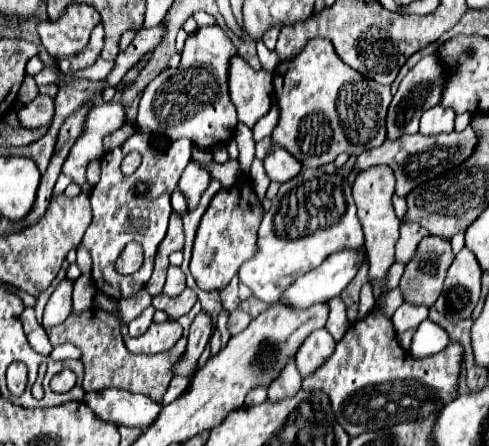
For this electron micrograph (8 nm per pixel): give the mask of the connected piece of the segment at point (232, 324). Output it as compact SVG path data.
M234 310L232 314L230 314L230 318L228 318L228 332L234 336L234 334L238 334L238 332L242 332L248 324L250 324L250 316L246 314L246 312L240 312L240 310Z

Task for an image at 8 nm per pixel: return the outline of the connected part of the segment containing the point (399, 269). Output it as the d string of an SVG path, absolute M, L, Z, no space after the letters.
M394 262L394 264L392 264L392 268L388 270L386 286L388 286L388 288L396 288L396 286L398 286L398 282L400 282L402 272L404 272L404 266L402 266L402 264L398 264L398 262Z

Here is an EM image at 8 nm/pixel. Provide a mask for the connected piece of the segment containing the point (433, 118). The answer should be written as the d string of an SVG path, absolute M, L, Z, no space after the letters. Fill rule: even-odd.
M434 106L422 114L418 132L424 136L438 136L444 132L452 132L454 130L454 116L456 114L452 108Z

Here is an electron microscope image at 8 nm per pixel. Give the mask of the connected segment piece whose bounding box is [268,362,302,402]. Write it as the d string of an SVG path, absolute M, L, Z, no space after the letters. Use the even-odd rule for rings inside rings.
M290 362L284 368L284 372L270 384L268 400L276 402L276 400L284 400L288 396L294 396L300 390L300 382L302 382L302 378L300 378L300 374L296 370L296 364Z

